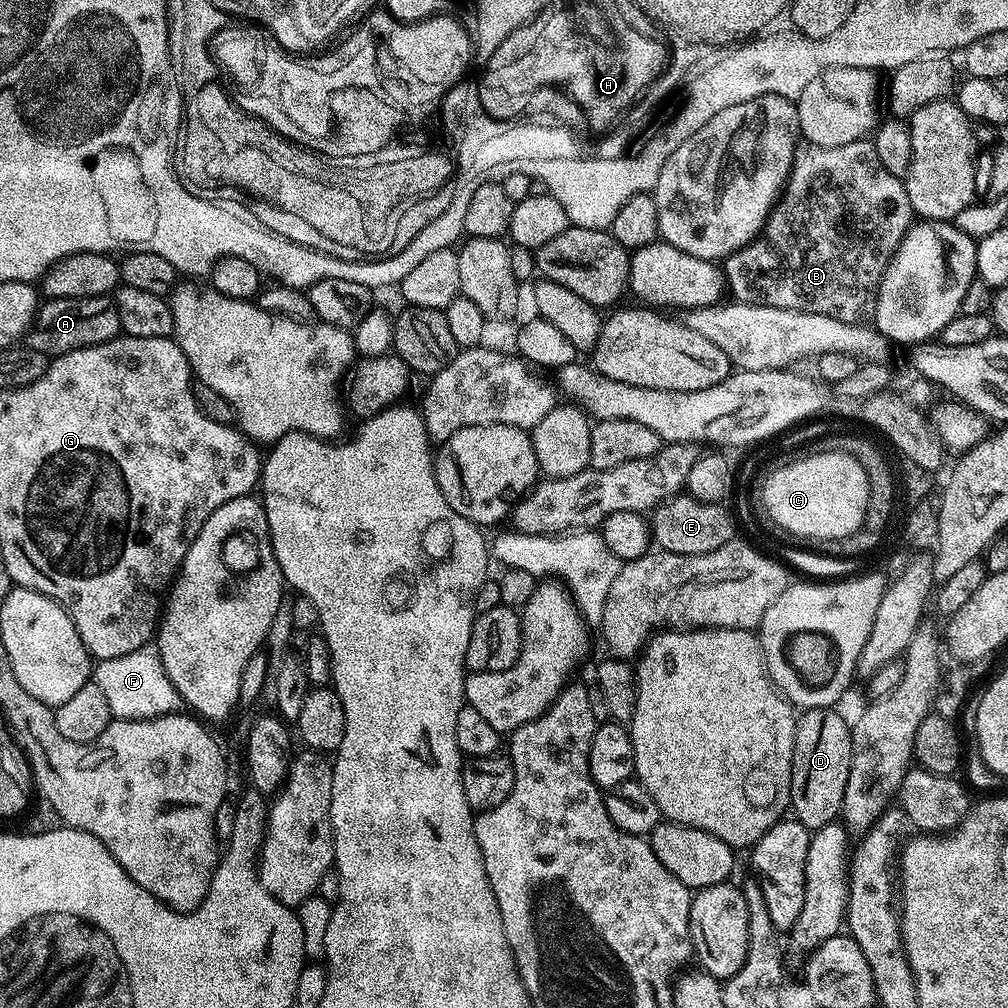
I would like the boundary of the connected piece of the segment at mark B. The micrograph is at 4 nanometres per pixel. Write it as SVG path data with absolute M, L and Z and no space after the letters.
M863 138L850 142L848 145L826 146L814 145L801 142L796 145L792 172L788 175L788 181L784 184L784 190L780 199L772 207L768 221L764 224L764 231L757 236L751 244L745 248L739 248L737 252L727 257L722 264L722 273L726 281L726 288L729 293L733 292L735 299L741 304L757 304L758 306L774 306L786 310L798 310L799 312L813 312L824 314L835 320L841 320L846 324L865 323L876 311L876 295L880 289L880 283L884 272L888 268L889 261L895 255L904 235L914 223L914 213L910 206L908 191L904 189L904 180L901 177L890 174L886 166L878 159L878 150L871 139Z

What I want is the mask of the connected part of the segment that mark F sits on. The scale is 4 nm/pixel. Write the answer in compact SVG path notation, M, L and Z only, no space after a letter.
M152 646L130 650L130 654L122 654L122 658L99 661L94 668L94 683L98 690L102 690L117 720L149 720L155 716L171 716L182 708L180 695L162 666L159 651Z

